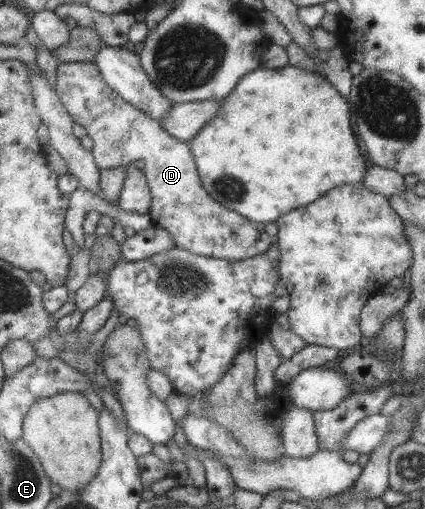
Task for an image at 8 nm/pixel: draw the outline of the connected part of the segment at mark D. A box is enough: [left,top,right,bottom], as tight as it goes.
[53,61,273,260]

